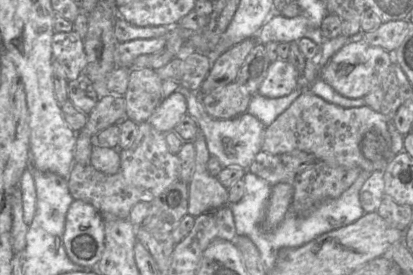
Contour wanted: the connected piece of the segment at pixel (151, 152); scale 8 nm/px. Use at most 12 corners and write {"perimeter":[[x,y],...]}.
{"perimeter":[[148,121],[113,175],[74,163],[73,199],[129,219],[179,180],[178,154]]}

